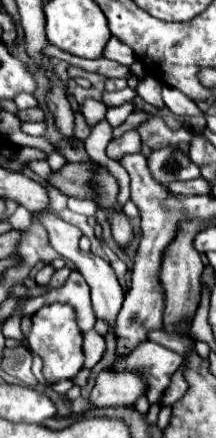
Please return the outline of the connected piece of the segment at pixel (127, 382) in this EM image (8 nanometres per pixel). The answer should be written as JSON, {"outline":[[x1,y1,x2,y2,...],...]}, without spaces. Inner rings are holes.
{"outline":[[104,369,96,379,88,401,98,409,108,405,134,405,144,393,146,385,136,373,114,373,112,369]]}

